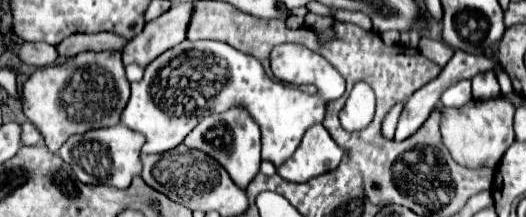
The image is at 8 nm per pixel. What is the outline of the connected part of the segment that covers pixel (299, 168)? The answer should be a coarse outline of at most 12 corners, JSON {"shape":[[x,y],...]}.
{"shape":[[322,124],[278,168],[288,182],[334,170],[344,150]]}

